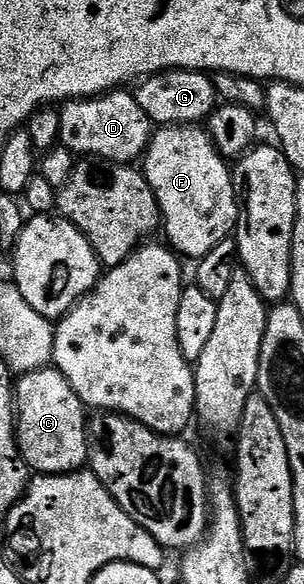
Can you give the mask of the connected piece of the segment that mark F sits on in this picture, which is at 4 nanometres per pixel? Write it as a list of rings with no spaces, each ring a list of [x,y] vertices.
[[[194,125],[192,127],[161,127],[160,129],[154,130],[153,138],[149,141],[149,148],[145,150],[143,156],[143,174],[145,180],[151,185],[151,189],[155,193],[157,198],[157,204],[161,210],[161,221],[163,224],[163,235],[167,240],[168,246],[172,248],[178,256],[187,258],[190,261],[196,261],[207,257],[207,253],[211,253],[211,249],[215,249],[215,245],[219,245],[219,241],[230,238],[236,232],[237,229],[237,216],[239,214],[239,200],[237,198],[237,188],[233,186],[233,177],[231,174],[230,164],[224,159],[224,157],[218,153],[217,147],[213,144],[213,138],[209,136],[208,130],[204,126]]]

